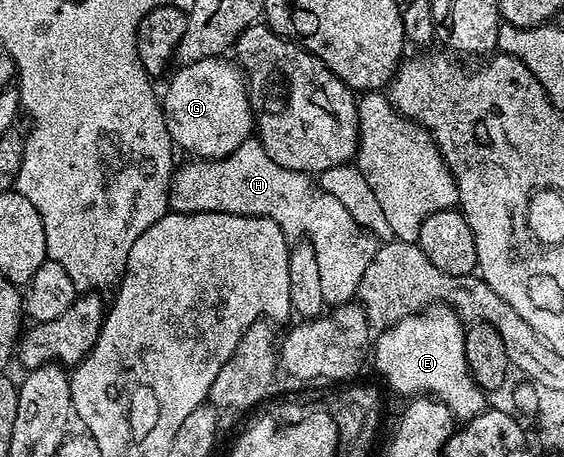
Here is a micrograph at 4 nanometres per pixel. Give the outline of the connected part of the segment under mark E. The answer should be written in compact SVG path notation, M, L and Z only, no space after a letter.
M447 306L425 308L415 316L407 316L391 328L381 331L374 340L374 360L380 376L403 398L430 396L440 400L457 421L473 420L478 413L485 411L484 397L486 392L476 384L472 370L467 362L466 346L464 345L465 325L454 309Z

